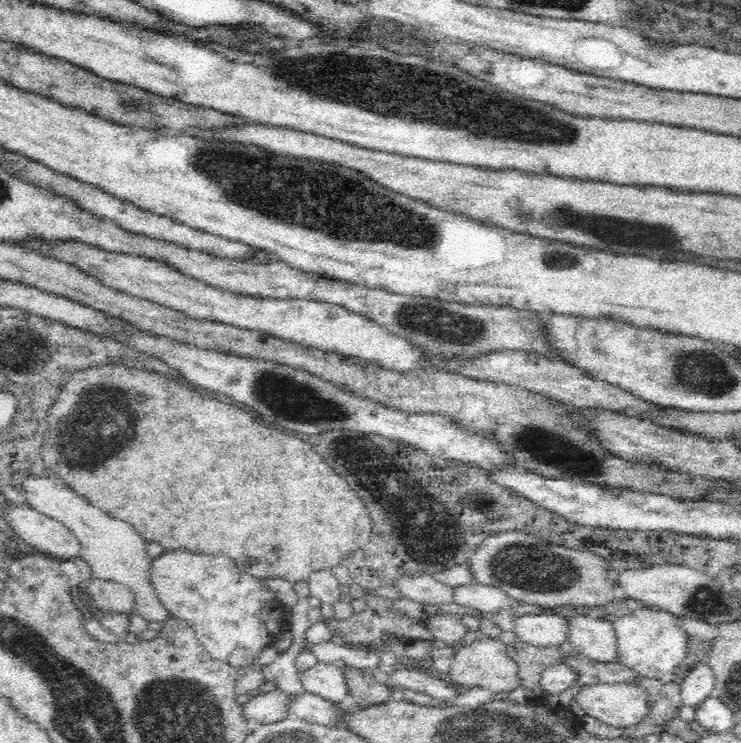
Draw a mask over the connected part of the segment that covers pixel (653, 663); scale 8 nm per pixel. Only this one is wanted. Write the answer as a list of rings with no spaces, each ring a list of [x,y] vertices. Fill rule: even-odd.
[[[639,606],[633,613],[625,611],[624,615],[623,611],[622,615],[616,615],[612,618],[612,623],[617,634],[619,662],[651,679],[671,677],[674,667],[684,662],[688,656],[688,650],[694,648],[694,644],[688,647],[688,634],[678,626],[678,616],[672,614],[670,610],[652,610]]]

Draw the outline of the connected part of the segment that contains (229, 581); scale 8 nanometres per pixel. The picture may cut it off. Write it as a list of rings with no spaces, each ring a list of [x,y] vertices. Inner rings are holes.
[[[168,552],[156,557],[151,562],[151,581],[160,601],[176,618],[186,620],[195,630],[199,641],[217,661],[228,663],[240,670],[242,666],[250,666],[258,662],[258,654],[268,644],[273,644],[274,636],[284,630],[290,630],[291,613],[276,598],[276,594],[255,575],[246,574],[228,556],[206,556],[206,554],[190,554],[190,552]]]

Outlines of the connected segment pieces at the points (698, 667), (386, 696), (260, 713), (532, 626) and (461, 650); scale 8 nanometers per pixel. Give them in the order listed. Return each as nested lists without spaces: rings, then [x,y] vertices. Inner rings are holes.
[[[705,657],[691,668],[681,683],[683,704],[696,708],[703,700],[715,694],[715,676]]]
[[[345,667],[343,671],[346,684],[351,690],[352,705],[367,707],[398,699],[398,695],[392,692],[392,688],[378,674],[354,667]]]
[[[279,688],[251,697],[245,703],[243,715],[253,725],[276,722],[276,720],[284,719],[292,716],[289,712],[289,706],[298,694],[293,692],[284,692]]]
[[[522,615],[515,622],[515,634],[536,647],[552,648],[569,642],[568,617],[559,615]]]
[[[481,635],[471,645],[455,648],[446,678],[467,694],[461,703],[474,705],[476,708],[492,702],[493,696],[499,692],[507,693],[523,685],[519,677],[519,665],[508,656],[507,644],[498,638],[491,639]]]

